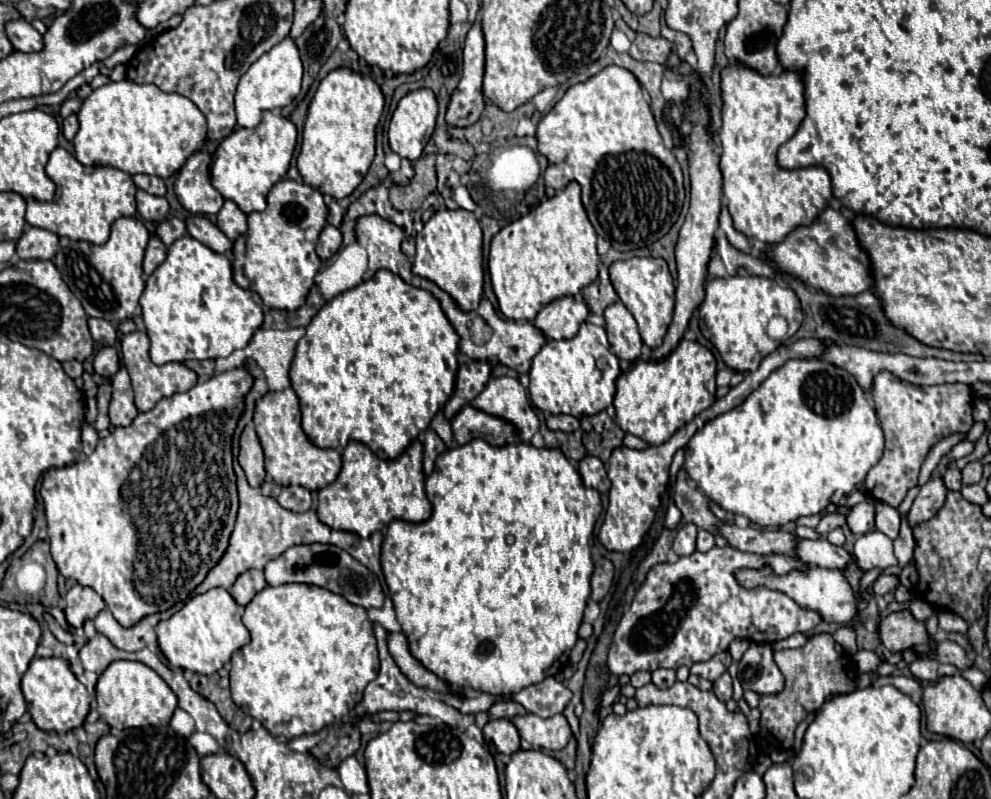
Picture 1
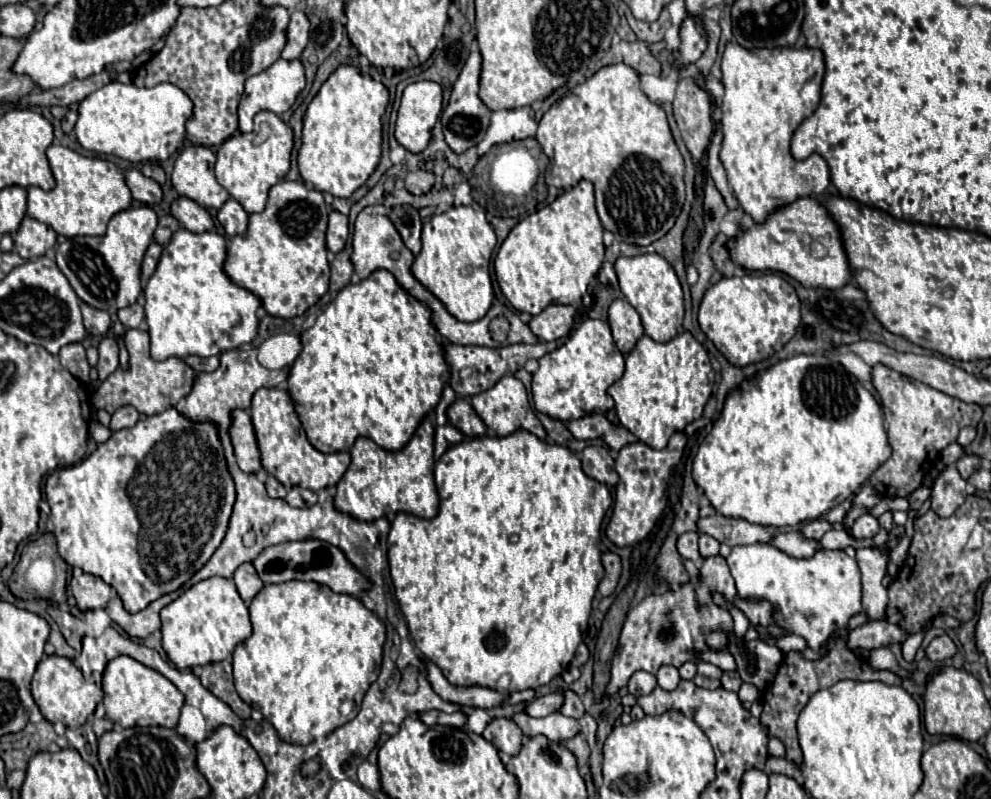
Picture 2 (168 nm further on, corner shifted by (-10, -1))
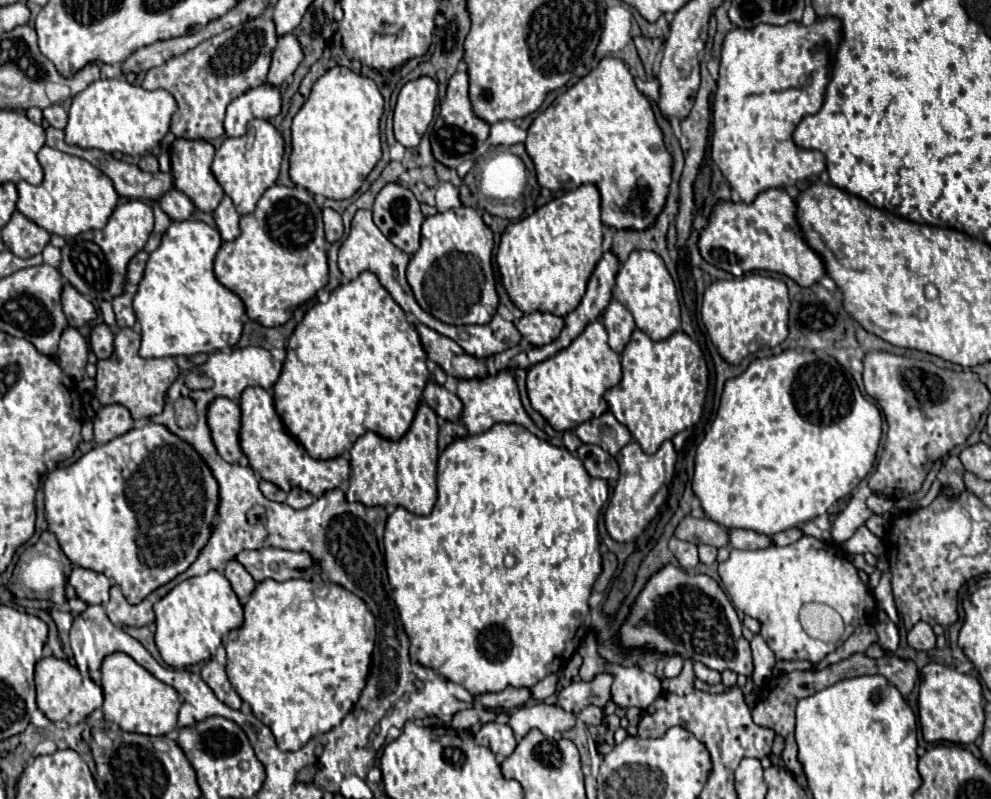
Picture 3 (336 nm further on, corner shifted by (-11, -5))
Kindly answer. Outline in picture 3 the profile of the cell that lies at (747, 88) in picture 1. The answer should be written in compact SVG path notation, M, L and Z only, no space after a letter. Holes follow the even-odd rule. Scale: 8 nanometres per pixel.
M824 17L824 19L816 19L810 27L804 27L802 23L786 23L786 25L768 25L768 23L760 23L748 31L740 31L740 27L734 27L722 45L722 57L720 57L720 73L718 73L718 89L714 93L712 102L712 159L714 163L720 167L722 175L728 179L730 187L738 191L740 199L750 203L754 201L754 197L770 187L782 187L782 185L796 185L800 181L812 181L816 177L820 177L826 171L826 159L820 151L804 151L800 149L794 141L792 141L792 133L796 129L796 125L800 123L802 117L810 115L810 113L818 113L822 103L824 103L824 93L826 93L826 85L830 83L830 69L834 65L836 59L836 49L842 41L842 25L840 19L836 17Z

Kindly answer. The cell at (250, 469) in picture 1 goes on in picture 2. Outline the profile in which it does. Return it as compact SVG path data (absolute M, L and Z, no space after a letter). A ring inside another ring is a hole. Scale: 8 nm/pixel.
M233 411L231 441L233 441L237 465L241 471L257 473L263 469L261 451L255 439L255 429L251 423L251 415L247 411Z

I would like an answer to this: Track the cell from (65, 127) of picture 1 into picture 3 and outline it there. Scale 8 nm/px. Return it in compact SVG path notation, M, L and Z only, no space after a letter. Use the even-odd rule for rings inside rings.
M62 105L46 107L46 109L42 109L42 115L44 115L44 119L46 119L52 127L56 127L56 129L64 129L64 127L66 127L68 113L66 113L66 109L64 109Z

